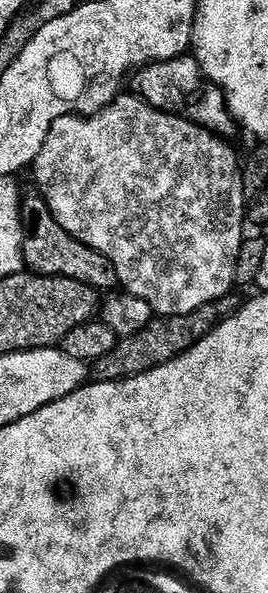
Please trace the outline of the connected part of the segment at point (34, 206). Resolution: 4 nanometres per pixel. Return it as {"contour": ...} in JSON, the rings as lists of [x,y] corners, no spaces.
{"contour":[[[29,191],[22,197],[24,234],[23,258],[26,267],[40,276],[64,276],[87,284],[90,288],[104,290],[120,283],[119,268],[105,254],[101,254],[74,235],[55,217],[50,199]]]}

